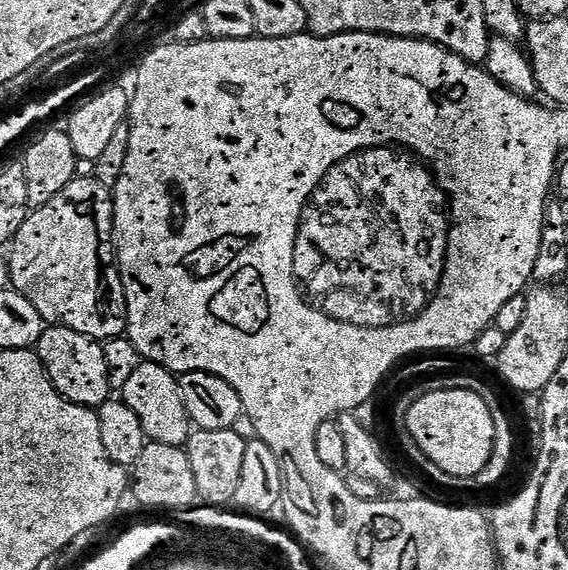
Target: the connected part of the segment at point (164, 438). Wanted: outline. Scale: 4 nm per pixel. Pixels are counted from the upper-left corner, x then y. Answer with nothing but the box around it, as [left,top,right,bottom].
[121,362,193,448]

